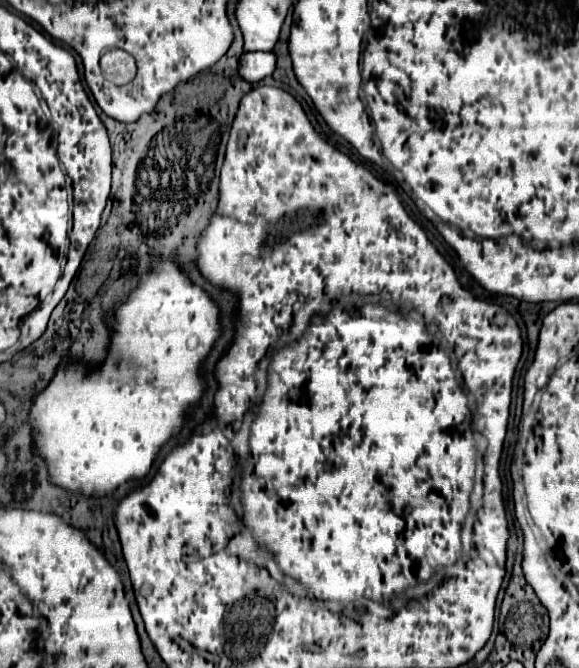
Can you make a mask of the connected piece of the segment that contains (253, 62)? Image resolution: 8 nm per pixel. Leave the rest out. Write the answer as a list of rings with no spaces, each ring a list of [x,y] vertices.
[[[244,52],[240,58],[240,76],[248,82],[260,82],[276,68],[274,52]]]

